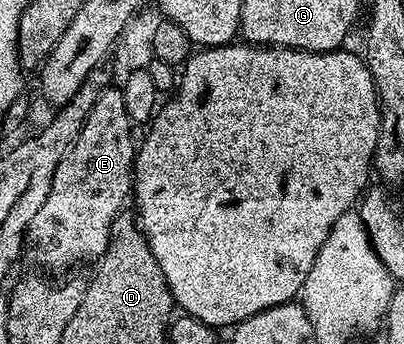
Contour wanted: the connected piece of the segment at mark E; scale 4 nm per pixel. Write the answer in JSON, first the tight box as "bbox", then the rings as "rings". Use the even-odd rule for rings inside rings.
{"bbox":[23,86,135,268],"rings":[[[110,86],[99,94],[95,106],[91,106],[91,114],[87,114],[87,122],[83,122],[83,130],[75,138],[69,152],[59,162],[55,170],[55,178],[51,182],[51,194],[47,194],[47,202],[39,206],[39,214],[31,218],[29,227],[23,237],[27,256],[41,268],[69,268],[80,260],[92,261],[100,258],[109,245],[109,231],[117,216],[122,215],[125,199],[128,201],[133,187],[133,162],[135,159],[134,125],[127,114],[127,105],[123,102],[120,87]]]}

